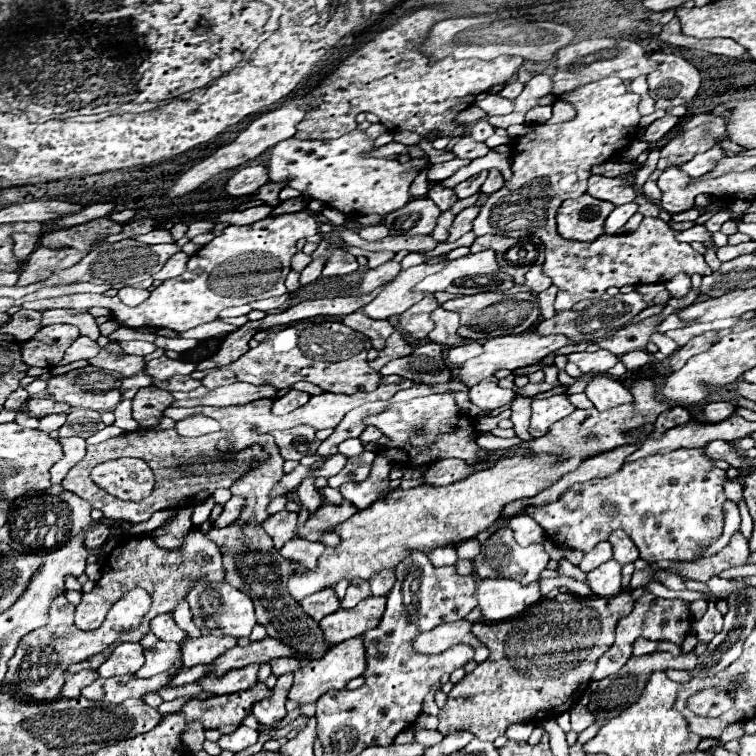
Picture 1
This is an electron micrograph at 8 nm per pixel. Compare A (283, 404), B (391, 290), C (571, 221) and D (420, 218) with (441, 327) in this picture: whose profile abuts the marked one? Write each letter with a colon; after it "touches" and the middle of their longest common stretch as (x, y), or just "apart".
A: apart
B: apart
C: apart
D: apart

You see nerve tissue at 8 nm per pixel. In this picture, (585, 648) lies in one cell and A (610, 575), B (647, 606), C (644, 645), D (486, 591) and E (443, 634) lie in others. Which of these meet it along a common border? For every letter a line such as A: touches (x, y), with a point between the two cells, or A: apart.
A: touches (608, 596)
B: touches (614, 638)
C: apart
D: touches (512, 617)
E: touches (482, 642)

